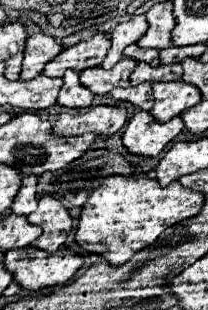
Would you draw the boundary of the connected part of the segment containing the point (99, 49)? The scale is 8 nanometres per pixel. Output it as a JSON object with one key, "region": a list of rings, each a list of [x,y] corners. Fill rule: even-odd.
{"region":[[[98,32],[98,34],[90,36],[88,40],[80,40],[78,44],[60,52],[54,60],[50,60],[46,64],[44,74],[46,76],[64,76],[64,72],[68,68],[80,72],[80,70],[86,70],[86,68],[100,66],[108,48],[110,48],[108,34]]]}

